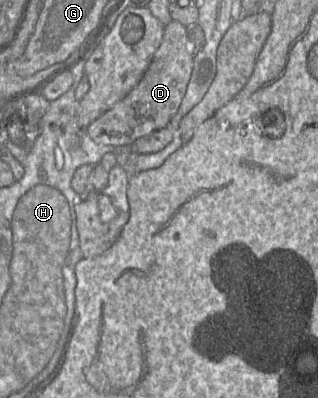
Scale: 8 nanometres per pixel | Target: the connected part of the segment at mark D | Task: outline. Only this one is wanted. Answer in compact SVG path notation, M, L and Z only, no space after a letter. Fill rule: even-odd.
M172 20L164 27L162 42L138 85L86 128L91 139L97 144L130 146L137 139L167 127L186 93L193 57L186 26Z

